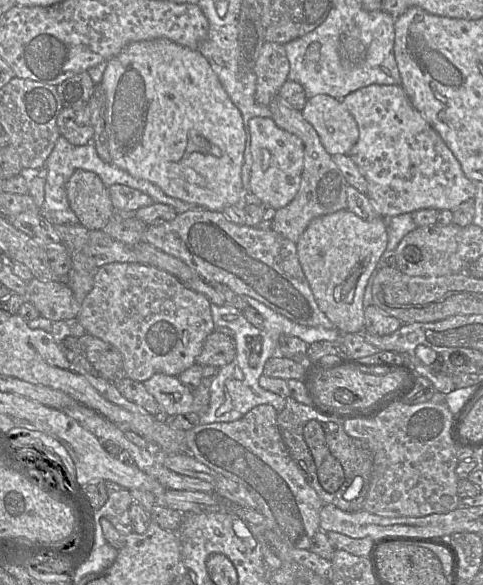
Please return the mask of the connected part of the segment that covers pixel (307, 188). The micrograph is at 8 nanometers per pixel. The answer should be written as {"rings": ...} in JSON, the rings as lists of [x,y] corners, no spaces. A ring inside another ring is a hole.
{"rings":[[[279,93],[273,98],[269,107],[272,112],[272,119],[276,125],[296,135],[304,145],[304,168],[299,190],[290,203],[276,211],[271,226],[271,229],[275,232],[297,243],[299,237],[314,218],[347,208],[346,189],[348,184],[333,161],[332,155],[324,148],[316,130],[303,117],[301,111],[285,103],[284,99],[279,96]]]}

